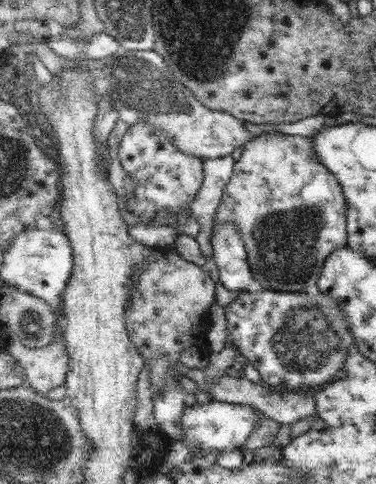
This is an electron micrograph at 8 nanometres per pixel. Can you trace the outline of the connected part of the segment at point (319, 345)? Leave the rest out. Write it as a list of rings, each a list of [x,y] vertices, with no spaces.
[[[266,289],[261,292],[245,293],[241,297],[241,301],[237,301],[231,309],[227,309],[227,316],[229,316],[229,333],[231,343],[237,345],[241,353],[249,359],[249,363],[253,364],[258,369],[261,381],[270,387],[275,387],[277,390],[303,390],[309,386],[323,385],[331,380],[335,372],[342,369],[343,357],[347,349],[353,345],[352,337],[348,335],[348,329],[344,327],[344,323],[340,321],[340,313],[338,308],[332,303],[328,297],[318,294],[314,297],[309,297],[307,293],[292,293],[282,292]]]

